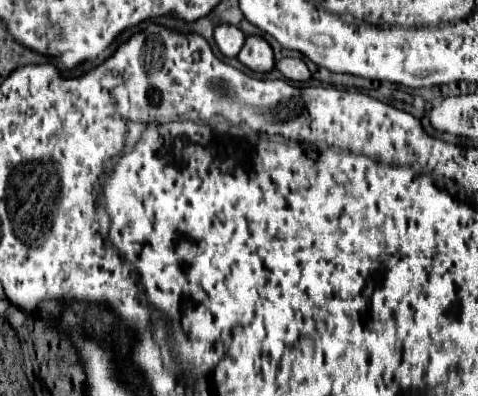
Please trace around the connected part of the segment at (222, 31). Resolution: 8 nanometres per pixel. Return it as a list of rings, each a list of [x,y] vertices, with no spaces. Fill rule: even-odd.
[[[221,23],[215,27],[215,41],[225,57],[237,57],[237,53],[245,45],[245,33],[235,25]]]

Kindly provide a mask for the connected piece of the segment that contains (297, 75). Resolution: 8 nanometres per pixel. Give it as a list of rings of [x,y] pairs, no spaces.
[[[297,57],[281,59],[275,67],[277,67],[287,79],[291,79],[291,81],[309,81],[309,77],[311,77],[307,65],[305,65],[301,59],[297,59]]]

